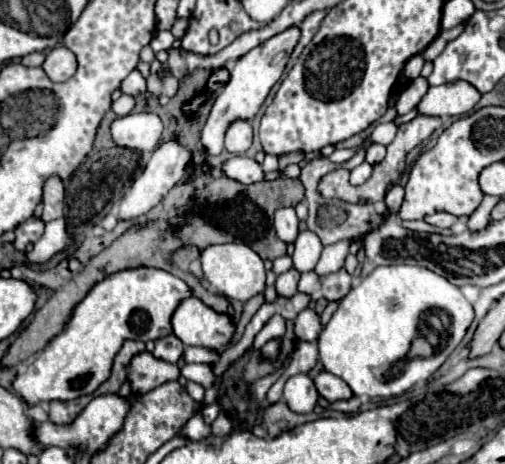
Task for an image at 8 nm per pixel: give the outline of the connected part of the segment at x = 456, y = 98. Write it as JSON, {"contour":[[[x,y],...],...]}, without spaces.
{"contour":[[[458,80],[428,88],[428,92],[418,102],[416,110],[422,116],[460,116],[470,112],[478,104],[480,96],[482,94],[474,86],[464,80]]]}

